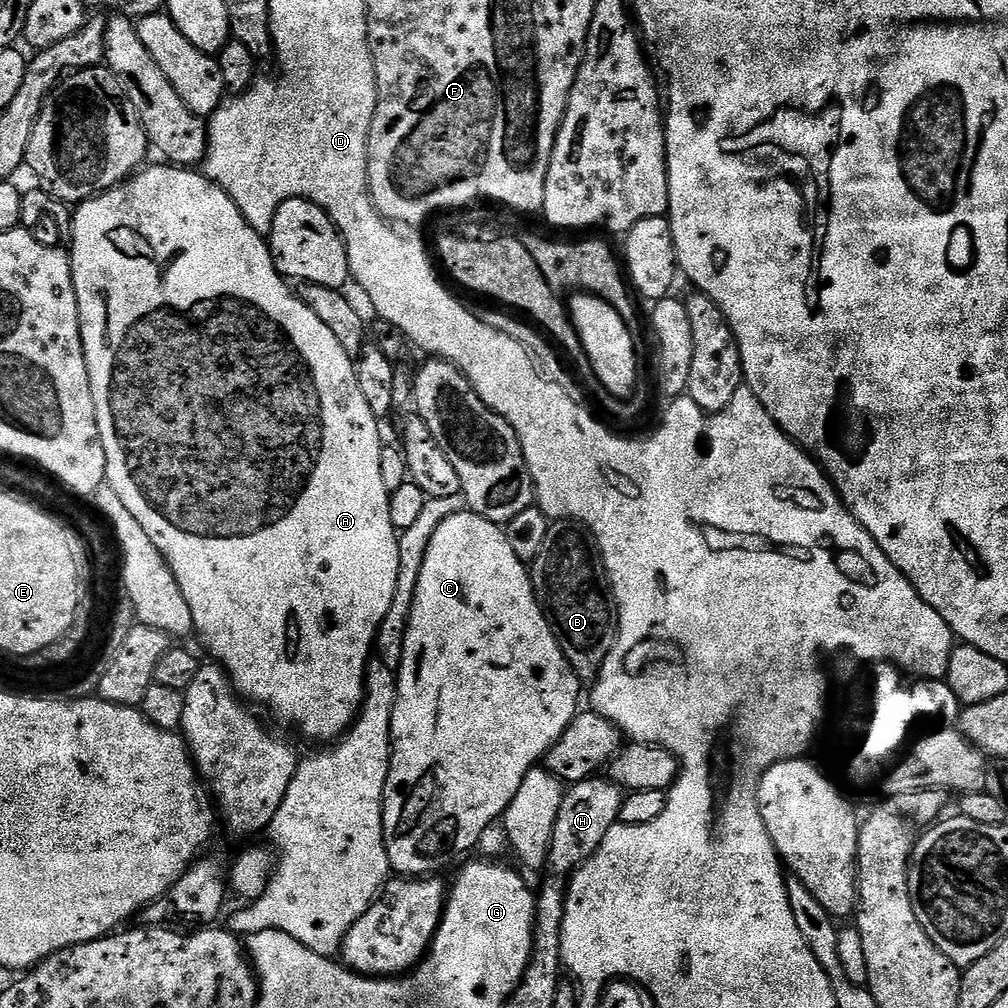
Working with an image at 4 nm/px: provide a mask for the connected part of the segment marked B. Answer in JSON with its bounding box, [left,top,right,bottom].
[530,520,618,681]

